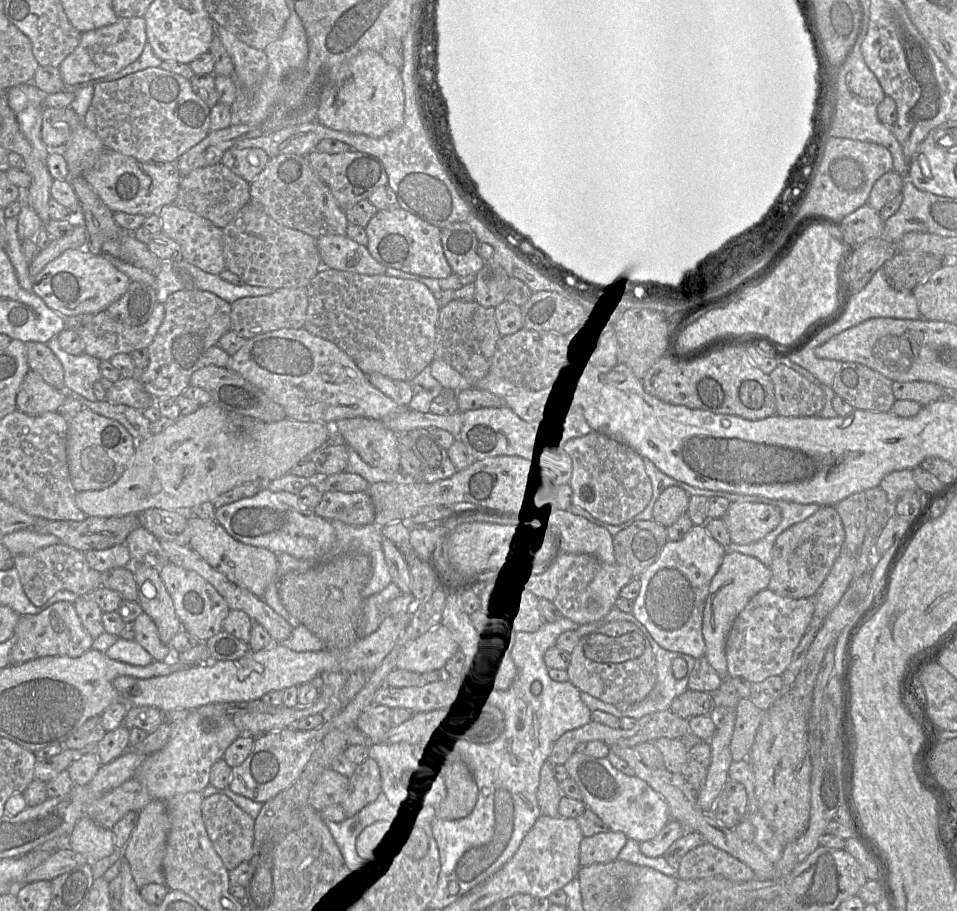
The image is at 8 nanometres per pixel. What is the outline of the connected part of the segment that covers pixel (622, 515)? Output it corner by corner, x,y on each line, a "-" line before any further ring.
589,431
585,437
570,443
563,454
571,462
570,507
584,509
595,519
617,526
641,513
649,504
653,494
651,480
643,457
629,446

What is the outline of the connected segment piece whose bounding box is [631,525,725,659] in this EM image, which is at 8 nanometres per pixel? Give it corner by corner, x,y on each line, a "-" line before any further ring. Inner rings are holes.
694,525
680,541
667,541
659,558
639,576
640,593
633,601
633,616
649,631
664,649
688,654
695,659
705,656
706,647
702,633
703,611
710,583
725,555
725,547
708,533
705,525

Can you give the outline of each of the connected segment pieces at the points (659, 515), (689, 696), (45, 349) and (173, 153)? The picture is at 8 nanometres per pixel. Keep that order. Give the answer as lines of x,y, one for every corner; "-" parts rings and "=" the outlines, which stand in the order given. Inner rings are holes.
678,486
666,488
653,507
653,520
668,528
687,513
691,496
=
687,689
684,693
673,699
670,711
685,720
700,715
714,716
716,704
713,693
=
27,342
27,360
30,370
40,374
51,386
64,389
64,370
60,360
45,343
=
151,67
123,78
97,82
94,96
84,117
84,124
94,131
106,149
147,163
176,162
185,152
200,143
210,132
211,108
193,91
189,79

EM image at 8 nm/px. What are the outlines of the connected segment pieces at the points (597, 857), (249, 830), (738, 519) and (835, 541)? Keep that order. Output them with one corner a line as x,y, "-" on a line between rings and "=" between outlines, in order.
611,830
584,837
580,843
581,867
615,861
627,840
628,838
623,832
=
224,794
205,797
201,805
208,837
228,871
250,860
254,838
254,819
=
731,503
722,517
732,543
747,545
764,538
781,522
781,513
771,504
=
822,506
813,515
777,537
772,549
769,566
771,579
767,588
785,598
813,598
832,569
844,540
843,523
835,506

